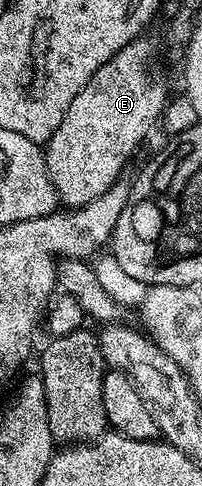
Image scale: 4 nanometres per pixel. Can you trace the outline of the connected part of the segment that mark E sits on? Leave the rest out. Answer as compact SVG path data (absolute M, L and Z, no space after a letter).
M139 37L124 45L120 53L116 53L72 97L72 105L68 105L68 113L62 115L60 125L52 133L52 137L44 144L46 168L50 171L50 179L58 190L58 198L67 208L83 207L88 201L96 201L113 183L123 178L122 170L126 162L134 155L134 150L146 139L146 134L154 127L154 122L162 115L166 107L166 83L150 68L154 54L160 47L147 37Z

